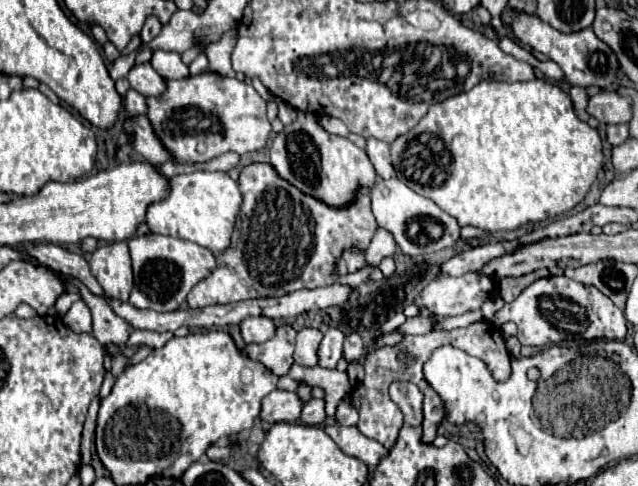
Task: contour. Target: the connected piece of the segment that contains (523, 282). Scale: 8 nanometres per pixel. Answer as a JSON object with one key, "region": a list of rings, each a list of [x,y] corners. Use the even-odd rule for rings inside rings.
{"region":[[[537,269],[533,273],[527,273],[527,275],[521,275],[517,279],[499,279],[499,295],[505,303],[511,303],[527,285],[531,285],[533,281],[541,279],[541,277],[549,277],[549,271],[547,269]]]}

